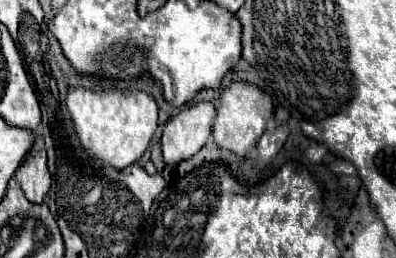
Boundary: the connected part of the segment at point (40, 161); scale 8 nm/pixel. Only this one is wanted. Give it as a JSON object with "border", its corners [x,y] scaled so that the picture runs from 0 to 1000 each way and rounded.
{"border":[[[101,523],[91,531],[91,562],[86,562],[76,609],[61,624],[61,640],[40,671],[40,694],[45,694],[45,709],[51,709],[71,779],[106,787],[116,771],[116,756],[126,740],[131,686],[121,671],[111,539]]]}

